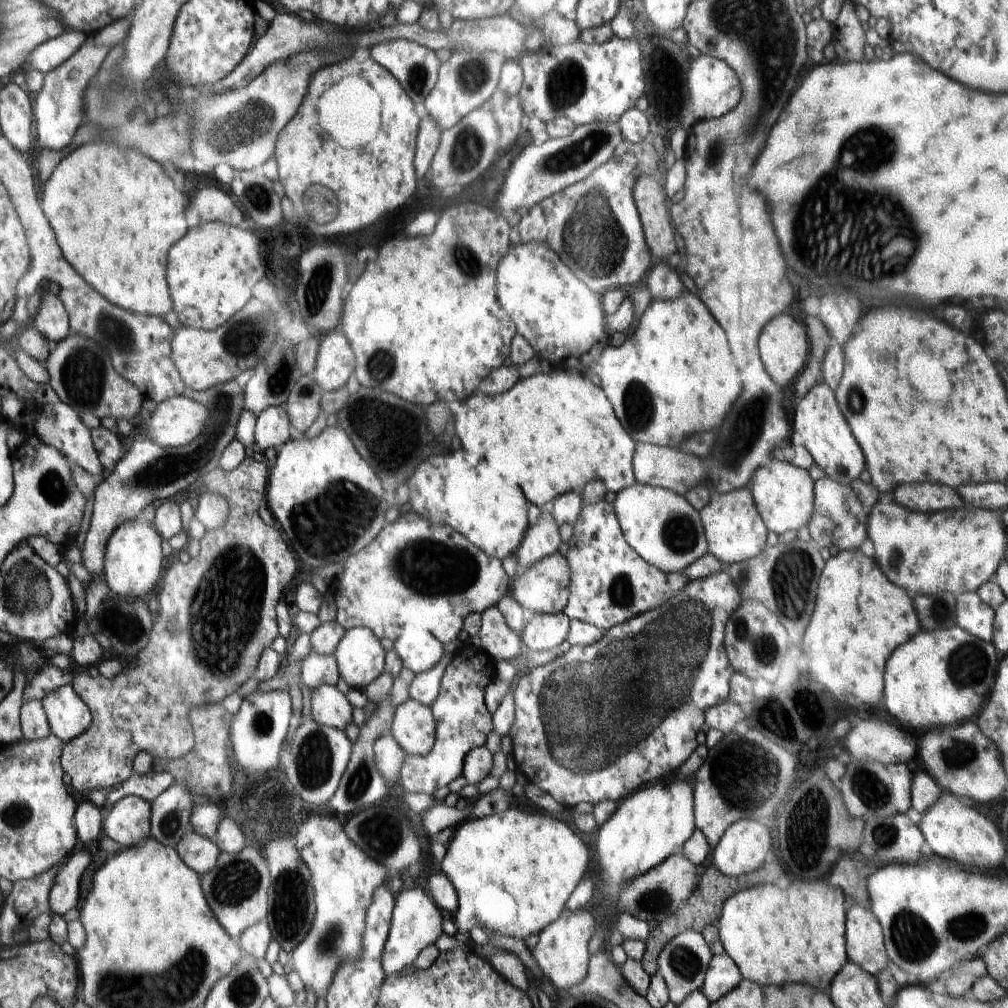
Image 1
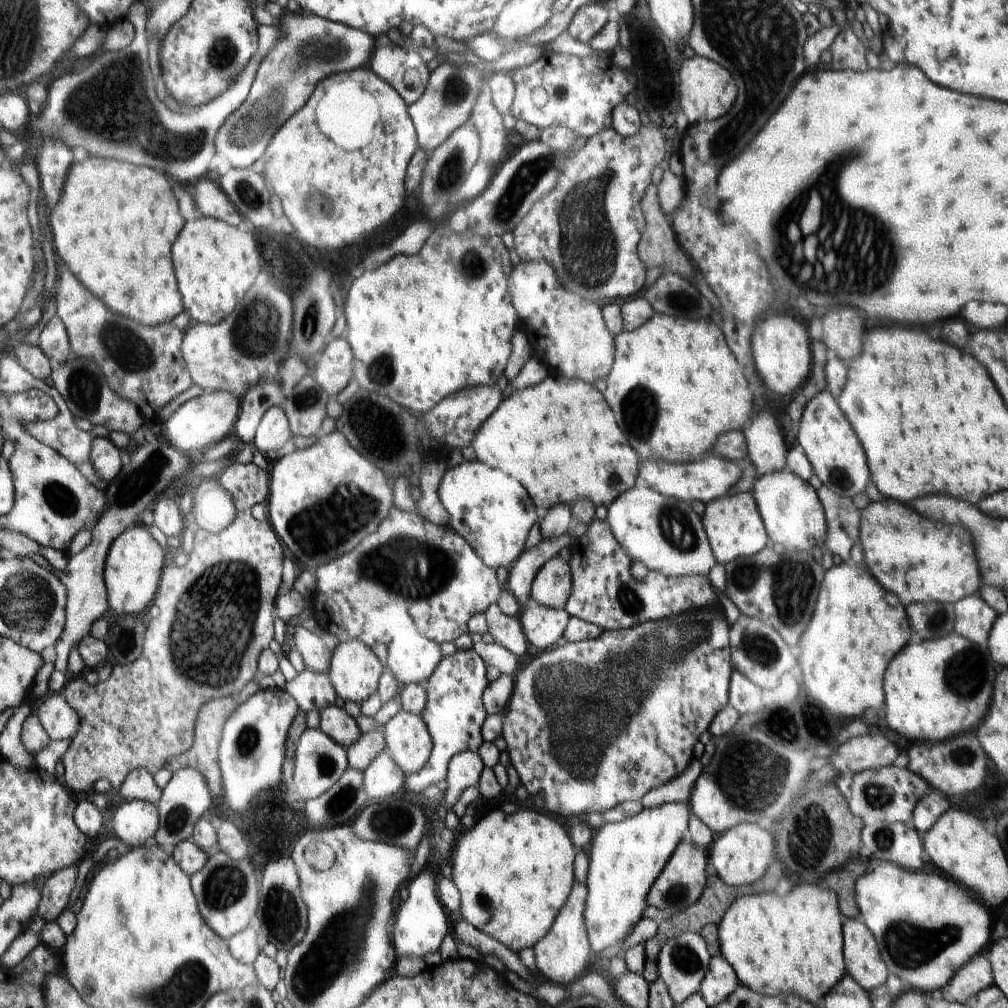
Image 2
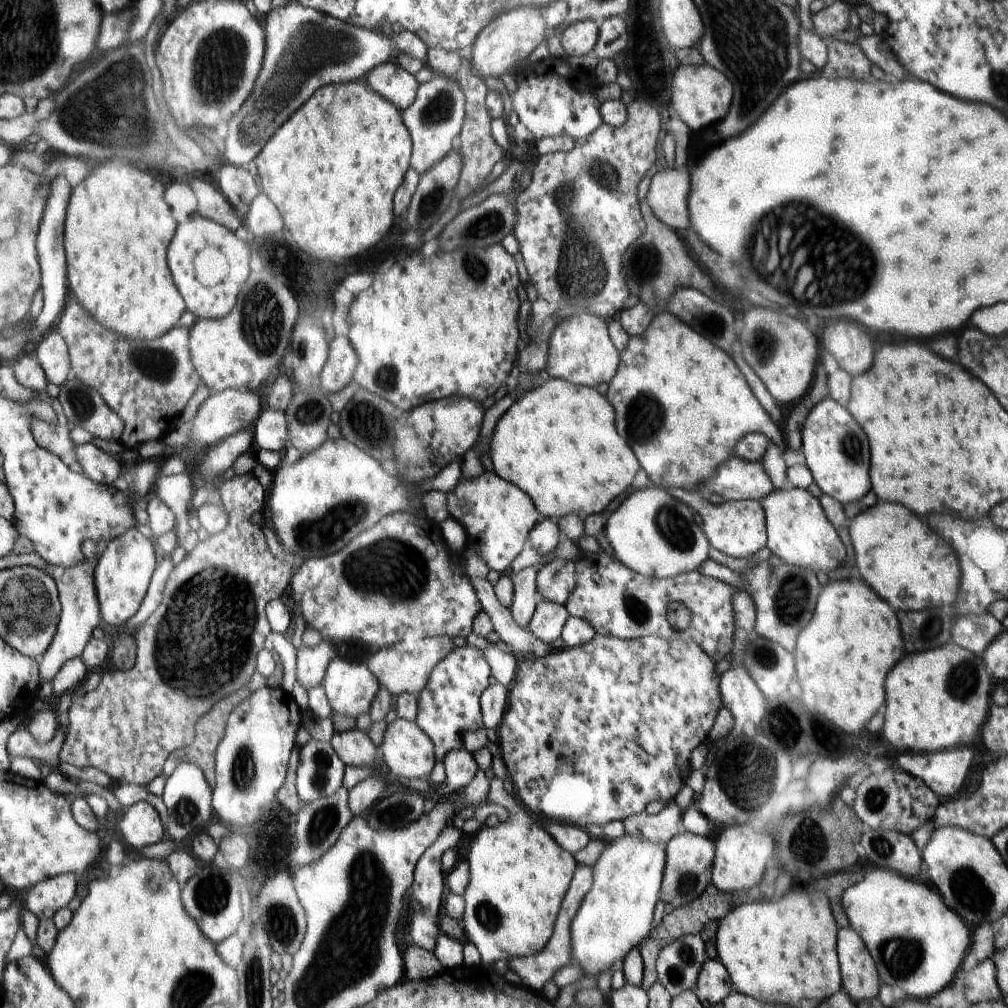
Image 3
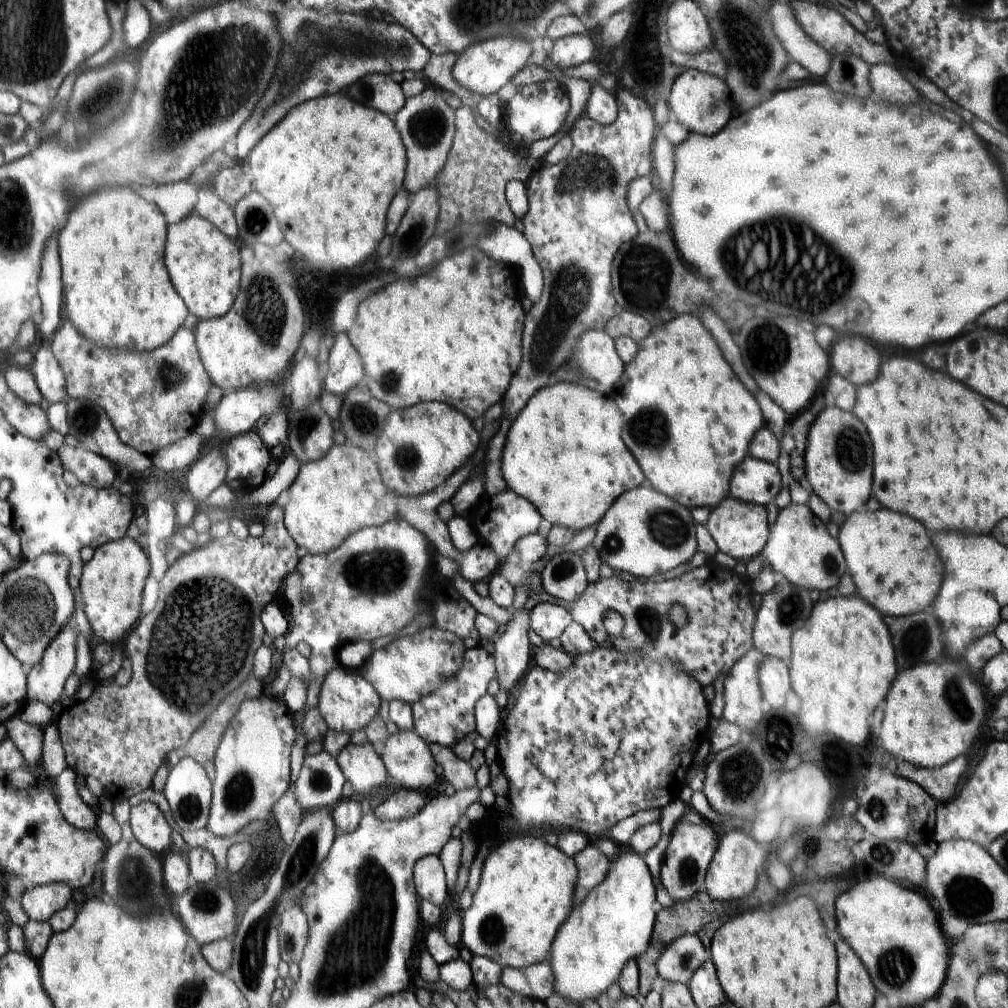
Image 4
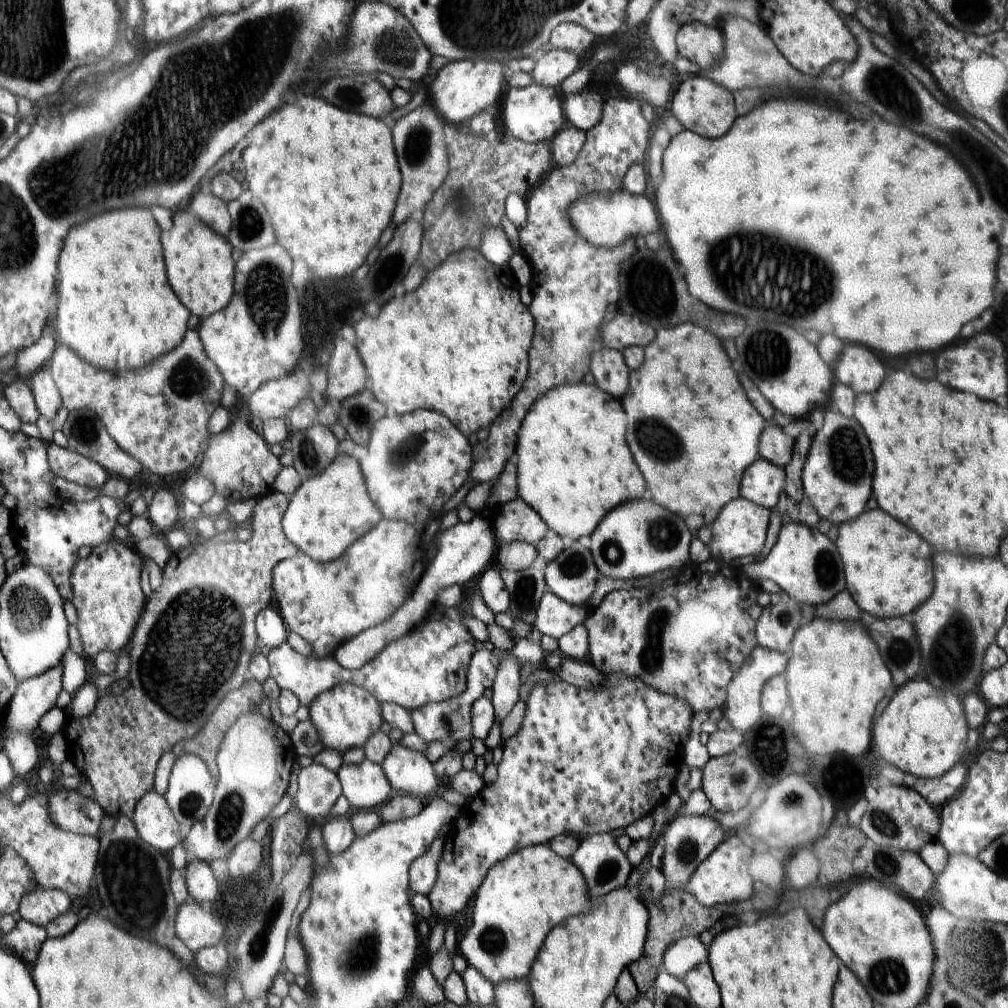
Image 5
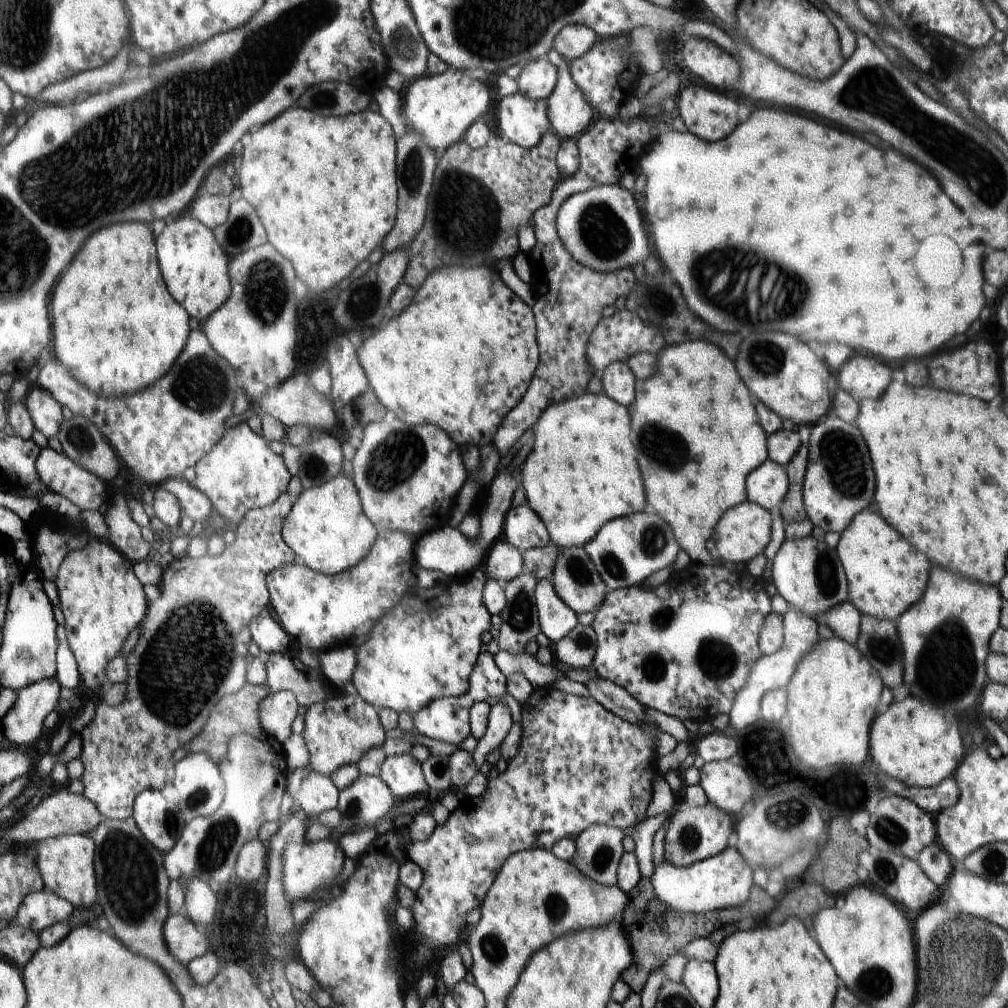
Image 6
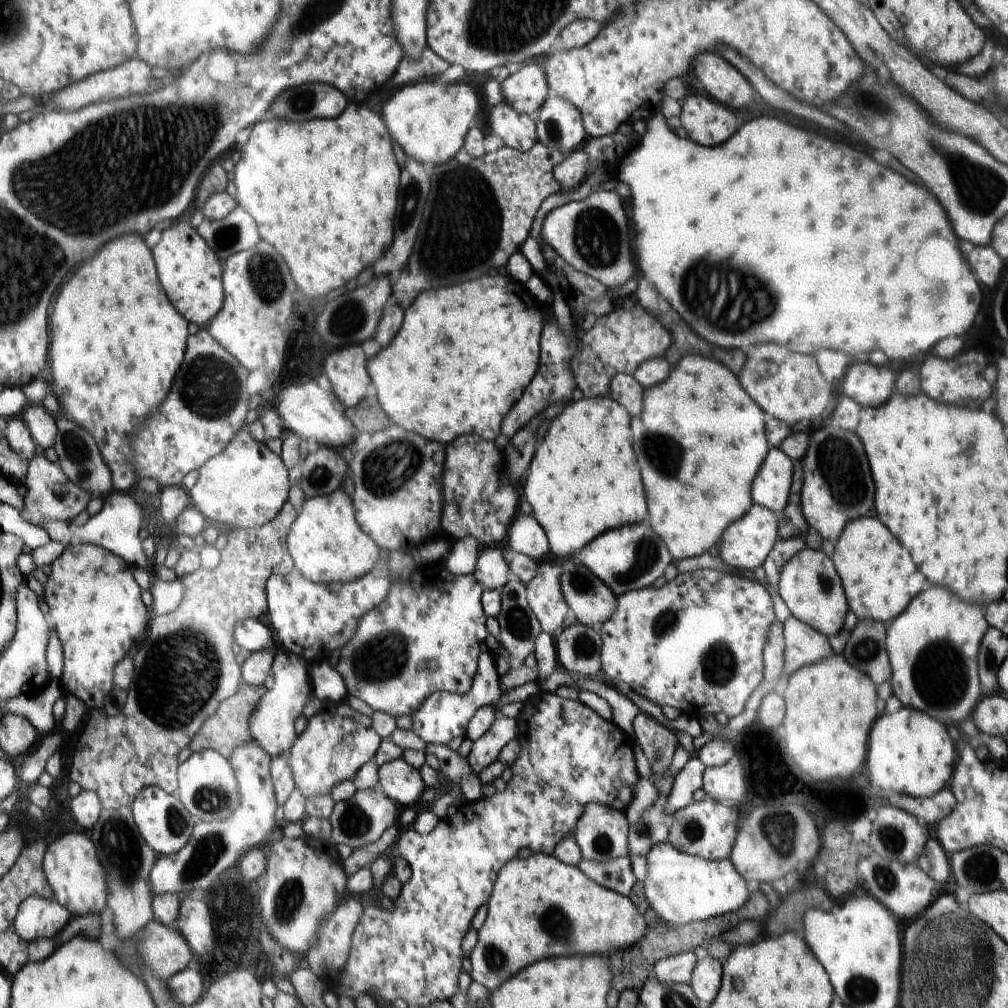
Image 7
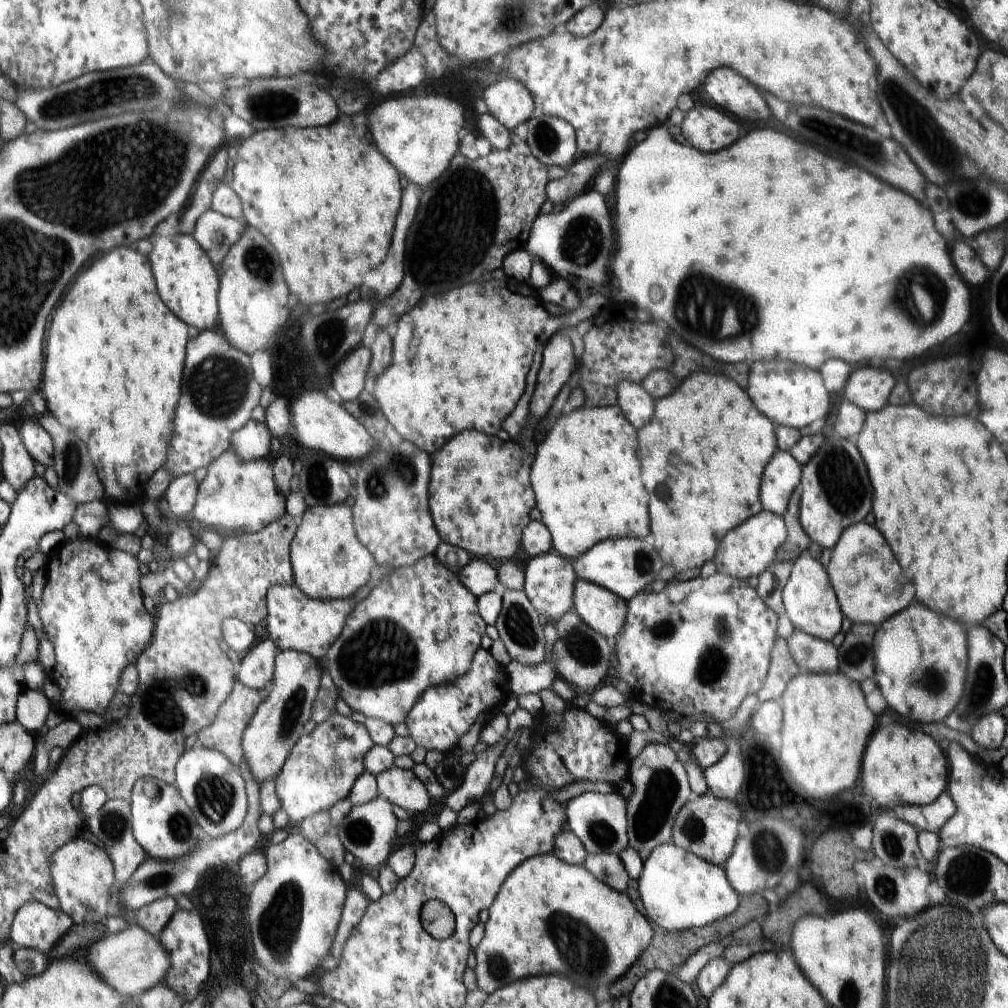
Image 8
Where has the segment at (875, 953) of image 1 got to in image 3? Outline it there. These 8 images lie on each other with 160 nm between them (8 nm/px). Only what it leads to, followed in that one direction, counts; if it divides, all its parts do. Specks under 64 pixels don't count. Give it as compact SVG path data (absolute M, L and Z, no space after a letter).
M852 926L840 929L840 965L843 988L852 1000L873 1000L878 996L880 980L866 942Z

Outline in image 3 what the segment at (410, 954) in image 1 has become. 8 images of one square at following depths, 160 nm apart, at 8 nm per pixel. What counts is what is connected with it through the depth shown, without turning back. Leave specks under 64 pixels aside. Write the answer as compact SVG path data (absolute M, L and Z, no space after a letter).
M448 824L447 828L444 828L444 830L440 832L440 836L436 838L432 847L429 847L427 852L424 852L422 858L418 860L418 864L415 868L415 884L412 884L412 894L418 904L420 904L420 910L416 910L410 917L410 935L416 946L427 952L434 952L436 940L438 940L438 936L442 934L442 930L440 930L440 926L438 926L438 918L440 918L442 914L444 896L447 893L447 874L442 871L441 856L446 850L454 849L461 838L462 831Z

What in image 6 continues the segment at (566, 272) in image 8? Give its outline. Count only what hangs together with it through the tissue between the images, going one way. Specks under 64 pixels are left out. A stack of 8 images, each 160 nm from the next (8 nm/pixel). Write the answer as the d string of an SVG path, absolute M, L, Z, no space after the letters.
M619 184L596 185L572 195L560 208L557 228L564 246L575 260L599 273L632 268L650 256L644 220L630 190Z

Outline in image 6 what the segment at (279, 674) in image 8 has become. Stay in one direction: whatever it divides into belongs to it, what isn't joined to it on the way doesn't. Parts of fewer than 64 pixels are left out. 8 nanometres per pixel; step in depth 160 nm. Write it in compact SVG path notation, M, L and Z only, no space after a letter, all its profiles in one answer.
M290 690L276 692L262 702L264 732L280 743L287 743L290 726L298 712L298 698Z

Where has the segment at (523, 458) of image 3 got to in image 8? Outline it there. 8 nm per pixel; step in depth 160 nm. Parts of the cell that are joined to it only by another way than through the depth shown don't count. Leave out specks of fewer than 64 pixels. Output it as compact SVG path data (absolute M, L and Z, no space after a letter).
M618 405L611 407L586 407L582 406L577 409L569 409L560 415L550 432L547 432L540 442L538 442L535 452L535 462L532 463L531 481L535 489L535 497L537 500L537 508L541 511L543 523L551 531L552 544L555 544L556 550L560 556L567 557L570 561L575 562L579 557L586 554L588 550L595 544L602 543L606 538L620 538L620 536L628 536L628 538L646 538L650 534L650 518L648 518L648 494L642 486L640 480L640 464L636 458L638 446L636 446L636 430L632 428L631 421L626 417Z

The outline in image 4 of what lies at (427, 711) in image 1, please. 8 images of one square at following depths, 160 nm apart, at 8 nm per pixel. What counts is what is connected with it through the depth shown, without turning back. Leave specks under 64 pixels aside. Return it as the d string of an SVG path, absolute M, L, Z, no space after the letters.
M398 730L390 734L380 757L388 774L399 780L403 789L428 789L436 782L435 754L415 730Z

